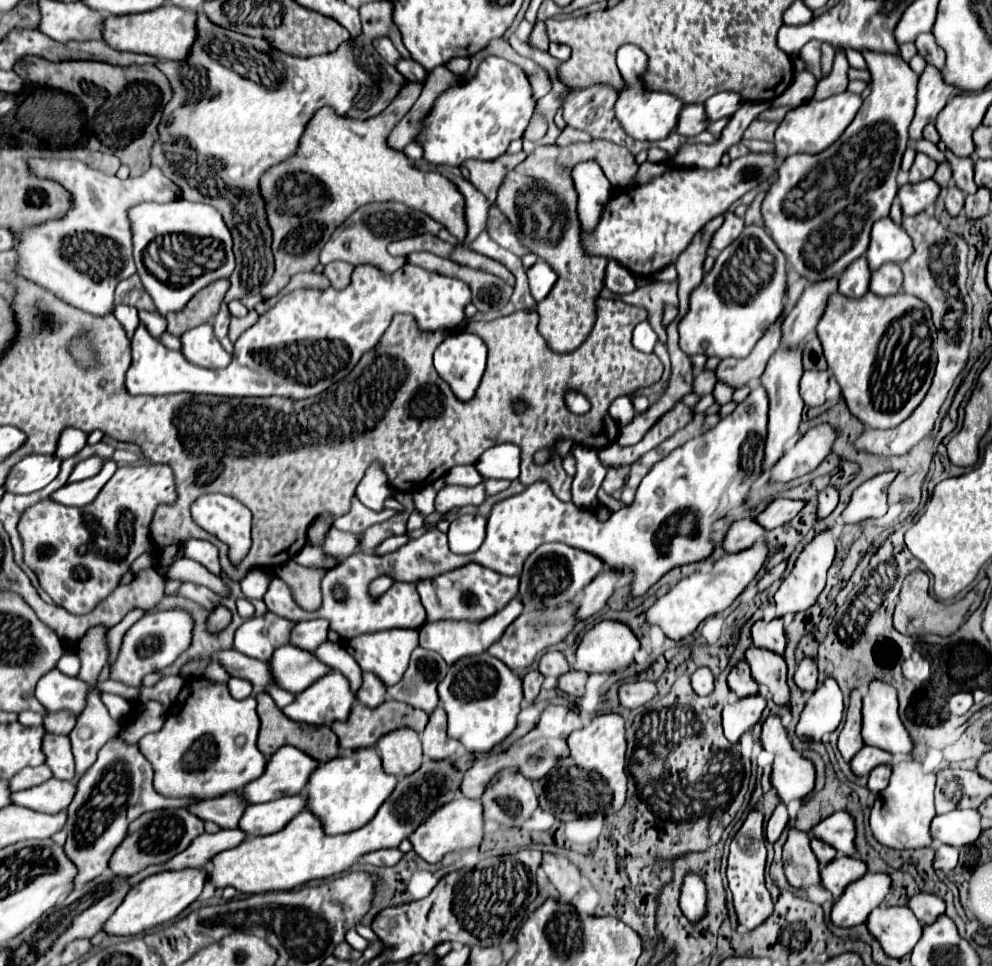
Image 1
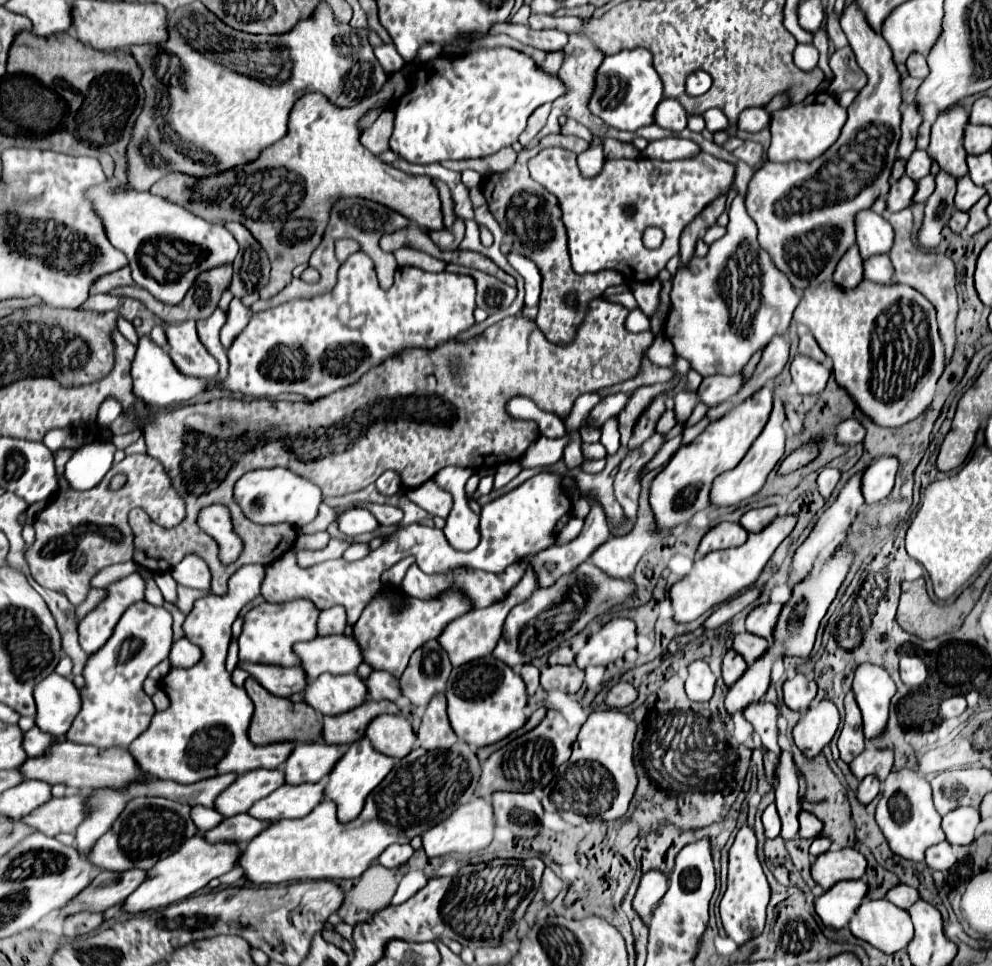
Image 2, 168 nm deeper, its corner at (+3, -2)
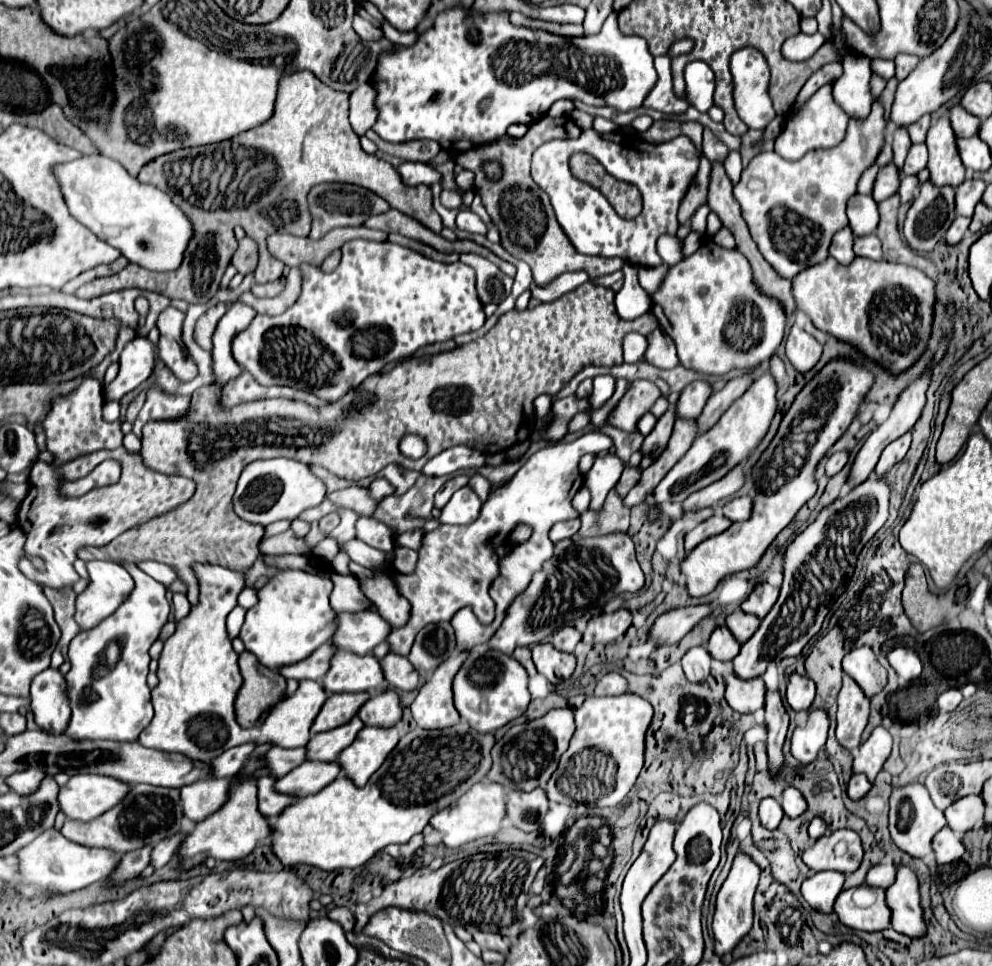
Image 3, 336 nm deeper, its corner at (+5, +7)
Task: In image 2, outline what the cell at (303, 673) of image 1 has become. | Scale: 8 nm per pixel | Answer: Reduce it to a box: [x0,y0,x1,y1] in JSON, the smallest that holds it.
[295,635,361,679]

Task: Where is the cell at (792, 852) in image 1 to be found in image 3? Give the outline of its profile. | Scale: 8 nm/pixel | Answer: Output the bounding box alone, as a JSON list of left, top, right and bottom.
[765,690,789,774]

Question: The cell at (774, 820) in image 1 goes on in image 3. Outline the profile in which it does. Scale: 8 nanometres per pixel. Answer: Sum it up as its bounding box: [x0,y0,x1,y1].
[759,798,783,830]

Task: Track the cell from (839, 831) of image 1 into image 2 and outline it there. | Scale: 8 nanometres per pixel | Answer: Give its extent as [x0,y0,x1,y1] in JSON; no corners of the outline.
[799,811,823,839]

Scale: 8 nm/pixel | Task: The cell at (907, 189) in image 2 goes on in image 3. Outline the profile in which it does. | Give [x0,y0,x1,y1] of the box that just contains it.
[871,162,901,202]

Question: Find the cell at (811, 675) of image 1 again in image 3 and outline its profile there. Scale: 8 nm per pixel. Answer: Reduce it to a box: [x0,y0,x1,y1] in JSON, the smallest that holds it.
[787,674,815,712]

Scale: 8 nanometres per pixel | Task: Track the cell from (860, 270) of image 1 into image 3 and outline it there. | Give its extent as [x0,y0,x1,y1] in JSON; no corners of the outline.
[829,226,855,264]

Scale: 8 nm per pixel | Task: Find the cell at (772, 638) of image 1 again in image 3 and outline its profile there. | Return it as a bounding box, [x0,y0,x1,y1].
[741,582,779,618]

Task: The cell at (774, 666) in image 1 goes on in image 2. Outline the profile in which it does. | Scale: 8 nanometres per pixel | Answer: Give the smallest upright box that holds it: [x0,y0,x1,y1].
[733,633,769,665]

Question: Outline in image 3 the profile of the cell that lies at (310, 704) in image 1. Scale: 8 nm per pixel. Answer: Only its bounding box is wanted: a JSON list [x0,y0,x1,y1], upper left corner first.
[323,650,385,692]

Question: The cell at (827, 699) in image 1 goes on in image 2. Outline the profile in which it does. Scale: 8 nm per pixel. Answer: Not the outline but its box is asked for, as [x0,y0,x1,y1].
[793,699,839,757]

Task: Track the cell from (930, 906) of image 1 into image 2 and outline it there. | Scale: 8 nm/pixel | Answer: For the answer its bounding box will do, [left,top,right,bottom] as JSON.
[887,883,921,909]

